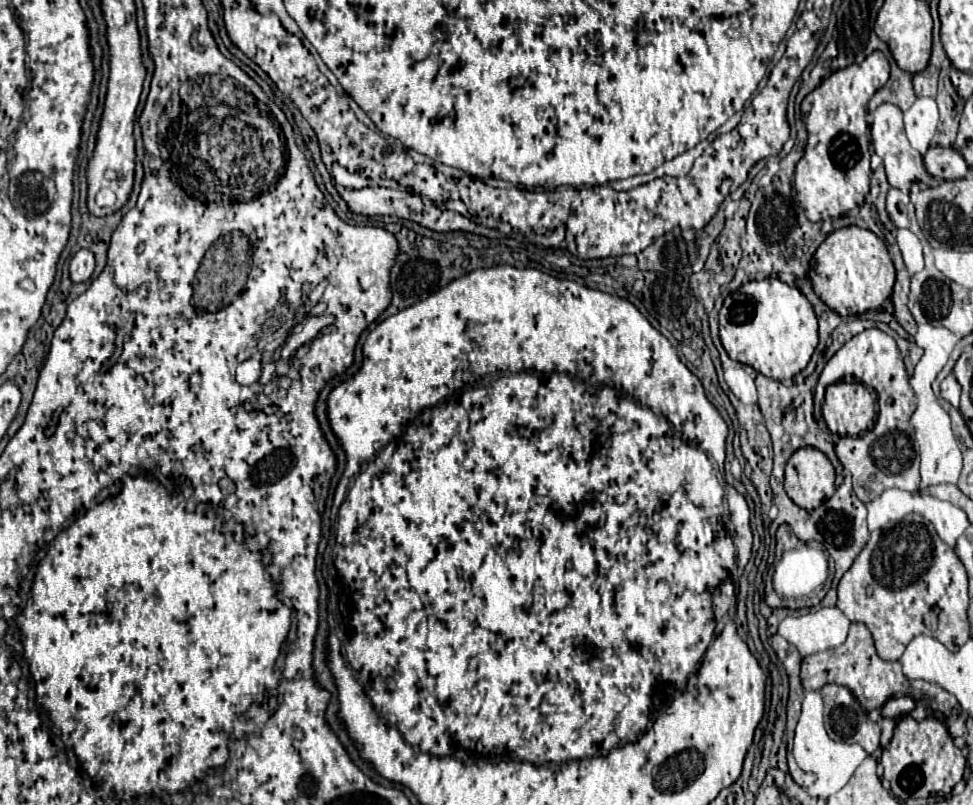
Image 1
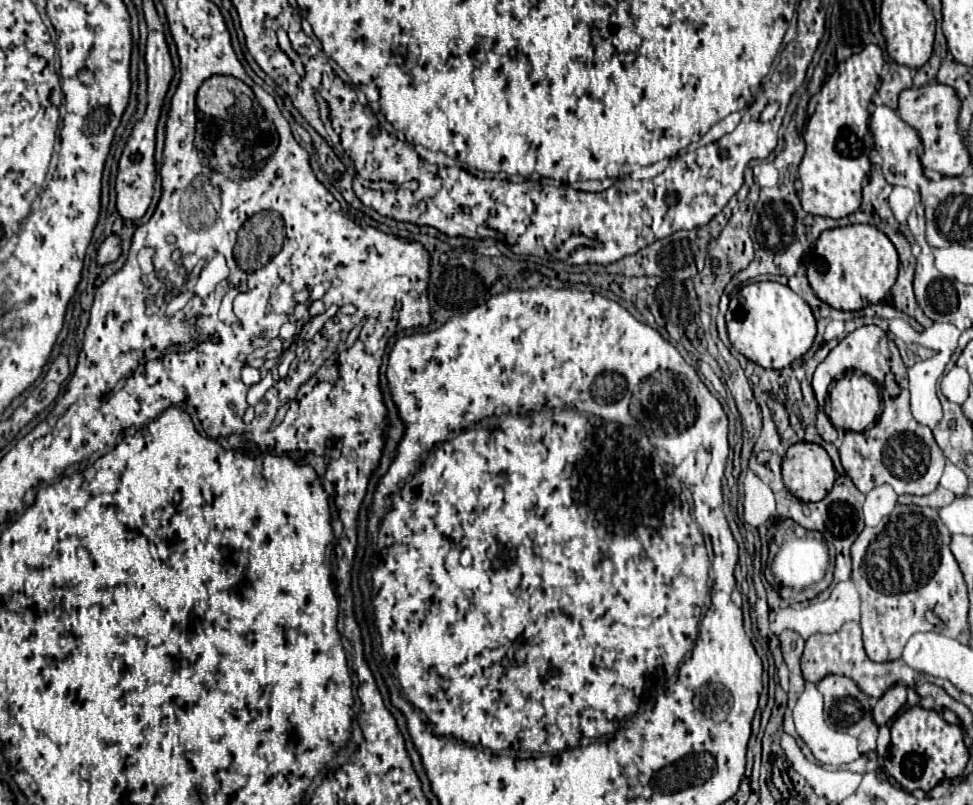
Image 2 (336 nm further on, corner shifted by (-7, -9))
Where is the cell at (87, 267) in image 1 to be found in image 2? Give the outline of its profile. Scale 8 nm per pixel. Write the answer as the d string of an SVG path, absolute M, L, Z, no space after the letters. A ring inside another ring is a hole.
M109 235L97 251L97 263L99 265L113 263L119 259L119 255L121 255L121 239L117 235Z

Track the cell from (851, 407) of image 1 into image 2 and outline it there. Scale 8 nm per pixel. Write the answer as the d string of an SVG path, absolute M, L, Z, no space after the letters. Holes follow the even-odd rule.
M847 371L829 391L829 419L837 429L863 431L881 413L877 383L861 371Z

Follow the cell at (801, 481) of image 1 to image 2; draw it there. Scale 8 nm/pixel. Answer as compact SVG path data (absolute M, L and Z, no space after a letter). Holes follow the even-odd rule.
M795 443L783 457L783 483L801 501L821 501L835 483L835 467L817 443Z

